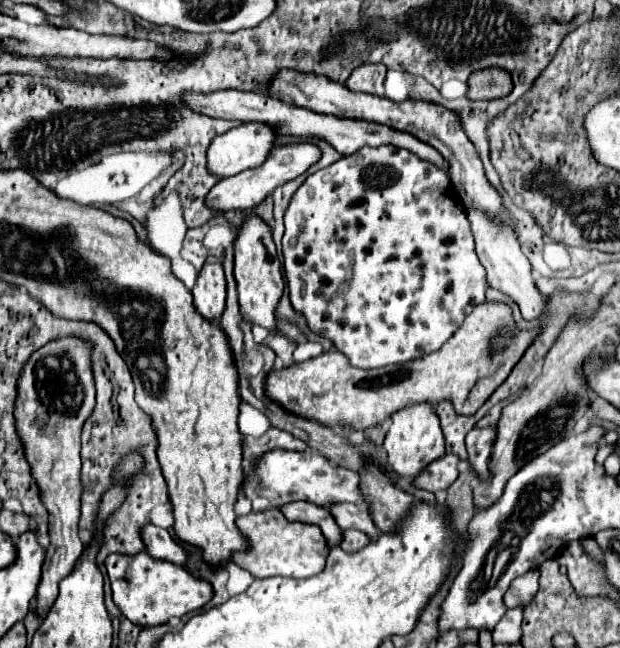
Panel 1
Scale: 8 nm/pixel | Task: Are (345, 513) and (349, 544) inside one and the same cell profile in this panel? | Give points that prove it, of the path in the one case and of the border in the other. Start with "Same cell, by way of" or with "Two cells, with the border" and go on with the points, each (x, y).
Two cells, with the border (343, 531), (349, 529), (361, 530), (362, 532), (365, 532), (365, 535), (369, 536), (369, 539), (371, 541)

